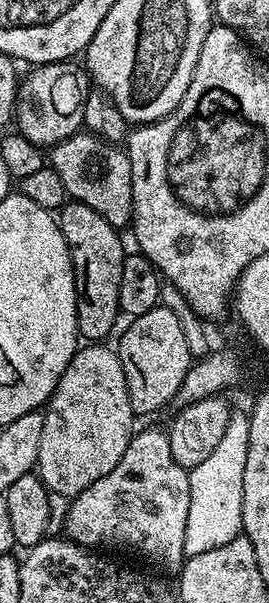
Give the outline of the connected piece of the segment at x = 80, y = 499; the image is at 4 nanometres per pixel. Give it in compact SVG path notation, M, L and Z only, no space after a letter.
M162 428L138 430L127 445L127 453L119 457L119 465L83 493L72 496L64 534L80 547L122 547L138 551L147 562L165 571L180 572L187 558L183 545L187 525L184 521L165 523L165 459L167 463Z

